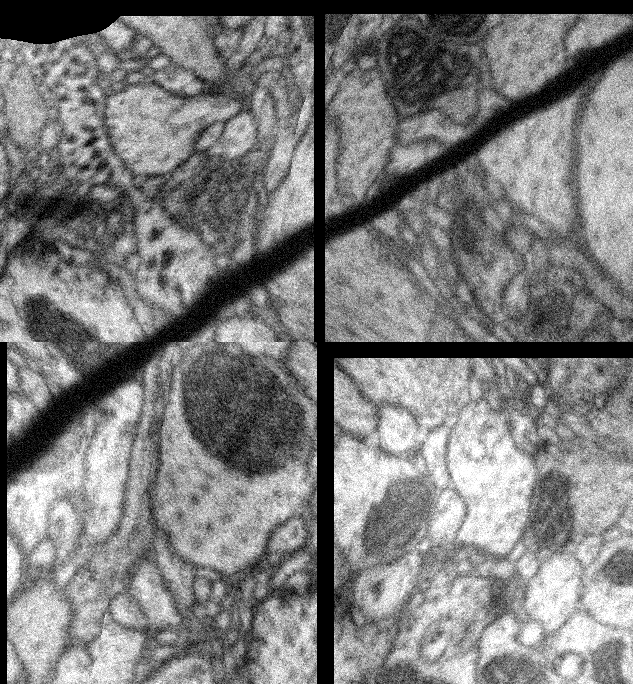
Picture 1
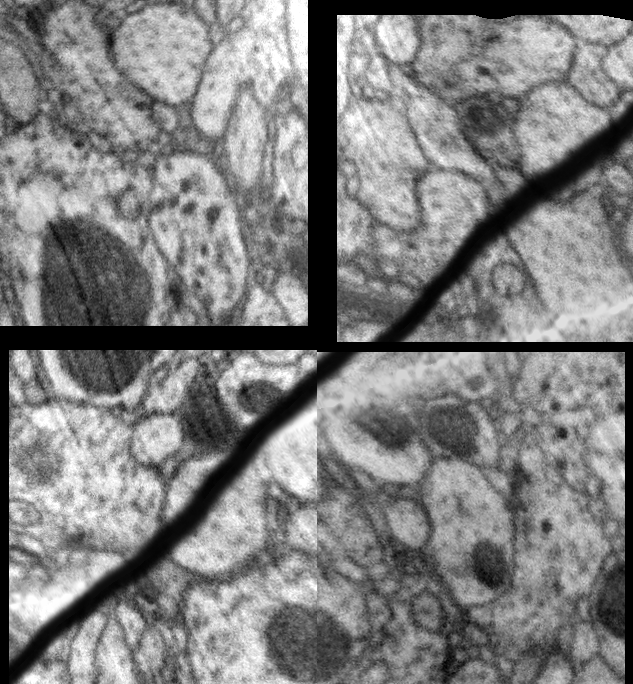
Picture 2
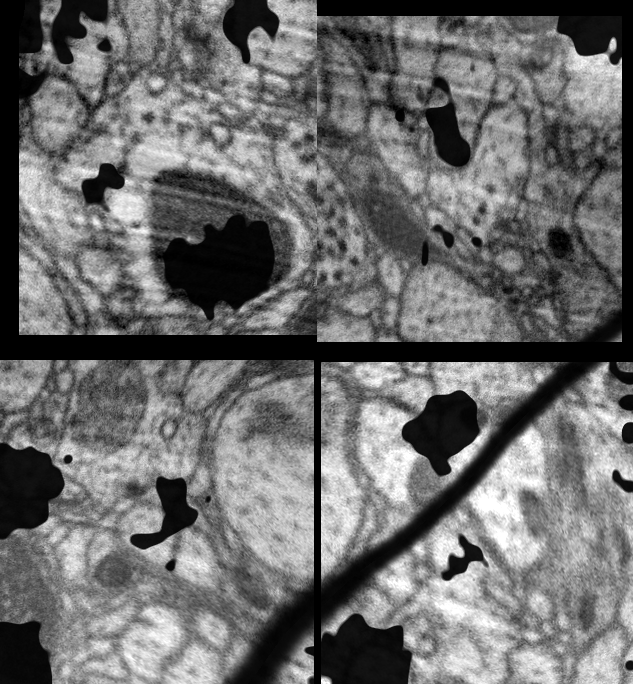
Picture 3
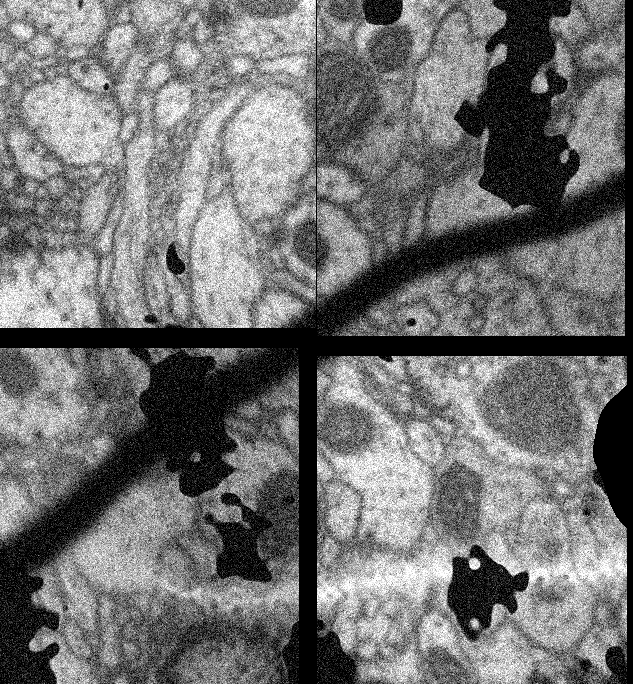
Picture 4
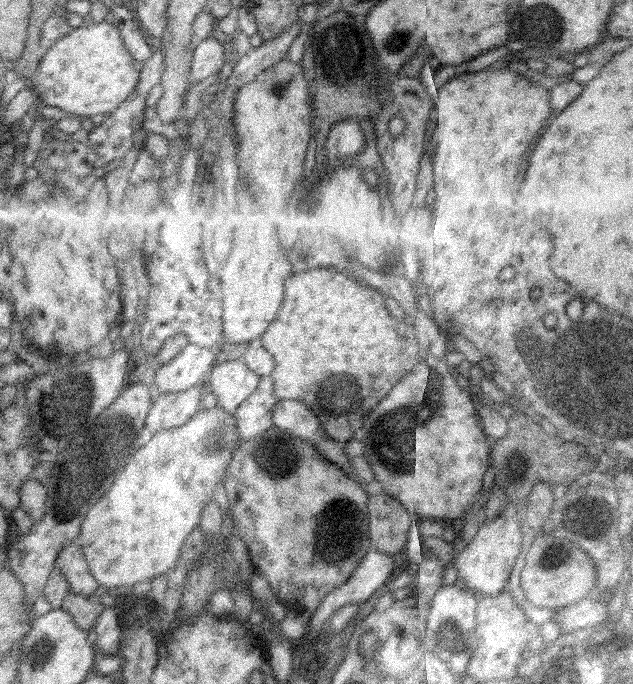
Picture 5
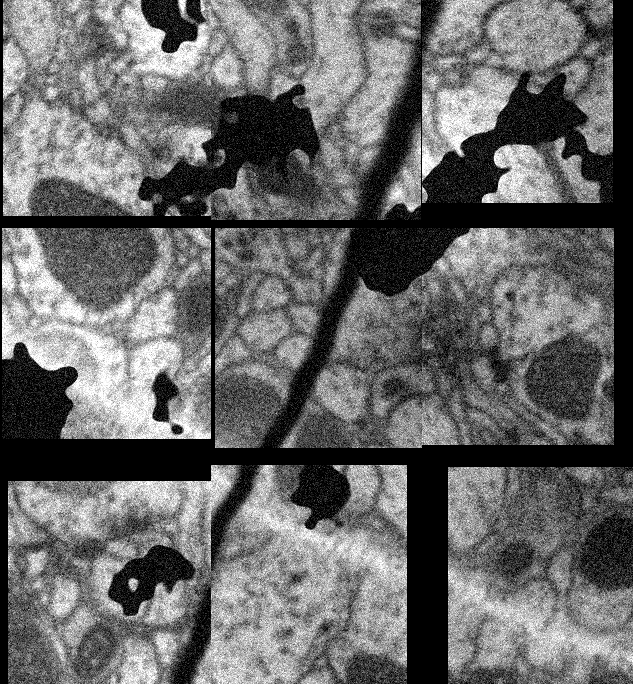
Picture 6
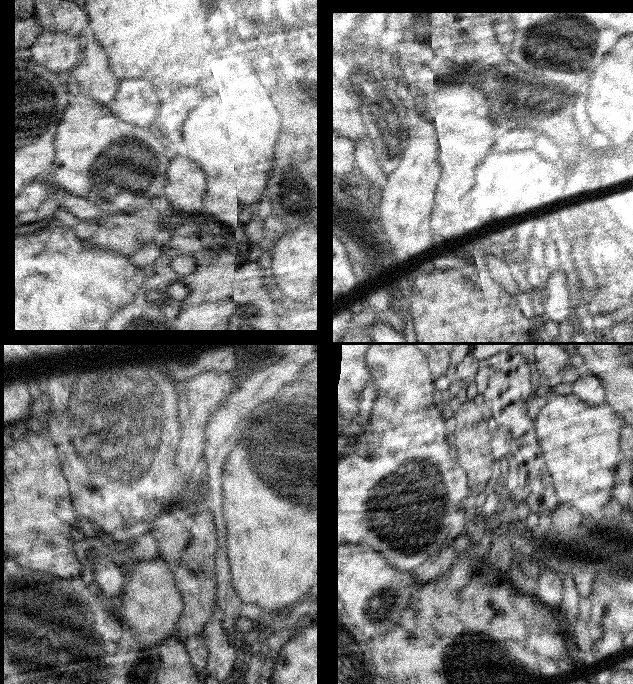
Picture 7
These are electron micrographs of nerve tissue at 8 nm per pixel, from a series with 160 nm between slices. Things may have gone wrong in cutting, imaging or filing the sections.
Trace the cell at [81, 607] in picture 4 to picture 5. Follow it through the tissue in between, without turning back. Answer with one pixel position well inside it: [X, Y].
[71, 562]

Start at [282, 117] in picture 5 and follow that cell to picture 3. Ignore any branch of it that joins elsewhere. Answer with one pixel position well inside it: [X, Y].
[467, 79]

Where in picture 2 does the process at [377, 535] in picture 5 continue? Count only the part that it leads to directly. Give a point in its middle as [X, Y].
[408, 521]

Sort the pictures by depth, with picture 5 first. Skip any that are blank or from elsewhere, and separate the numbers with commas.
5, 4, 1, 7, 6, 3, 2

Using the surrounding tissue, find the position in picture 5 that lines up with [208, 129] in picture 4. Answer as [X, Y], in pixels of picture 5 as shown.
[238, 100]

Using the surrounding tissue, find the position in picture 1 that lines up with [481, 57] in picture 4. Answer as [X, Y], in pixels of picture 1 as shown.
[552, 25]

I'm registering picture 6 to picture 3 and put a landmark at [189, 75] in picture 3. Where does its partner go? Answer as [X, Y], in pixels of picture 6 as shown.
[90, 91]

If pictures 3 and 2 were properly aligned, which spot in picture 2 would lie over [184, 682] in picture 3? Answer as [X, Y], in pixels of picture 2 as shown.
[99, 671]

